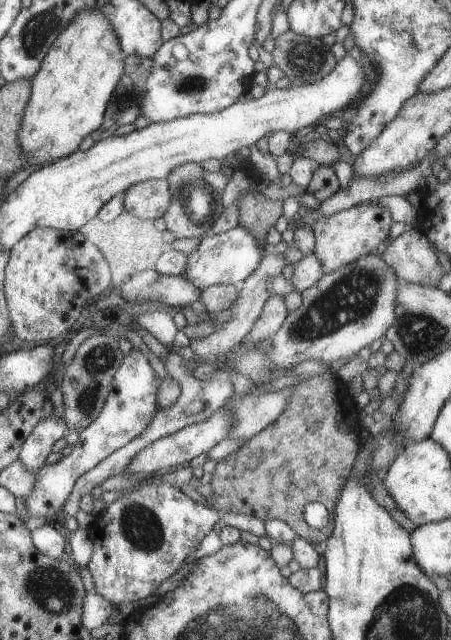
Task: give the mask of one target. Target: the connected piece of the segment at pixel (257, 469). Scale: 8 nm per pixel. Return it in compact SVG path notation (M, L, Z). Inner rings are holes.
M326 369L320 375L302 376L296 385L290 386L286 407L272 423L260 429L236 451L216 460L209 481L212 495L202 498L206 505L216 510L257 517L264 522L273 519L282 520L296 532L298 537L310 543L325 541L332 531L333 524L324 525L322 529L310 529L302 521L302 507L308 501L318 501L330 511L330 522L335 517L334 505L338 493L342 485L348 481L354 459L361 447L359 434L362 426L359 413L352 395L348 393L347 384L335 376L333 371Z

